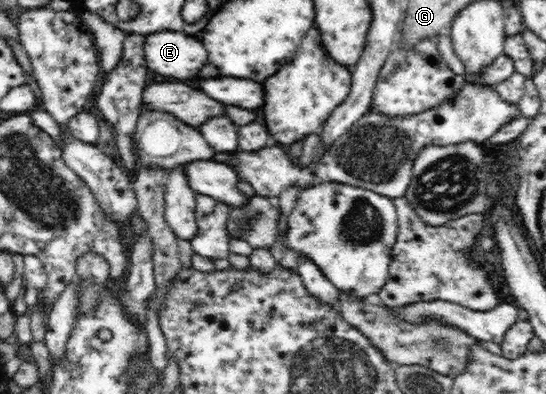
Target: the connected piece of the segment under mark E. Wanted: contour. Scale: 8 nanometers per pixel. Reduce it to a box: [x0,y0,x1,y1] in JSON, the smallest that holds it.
[144,32,209,80]

